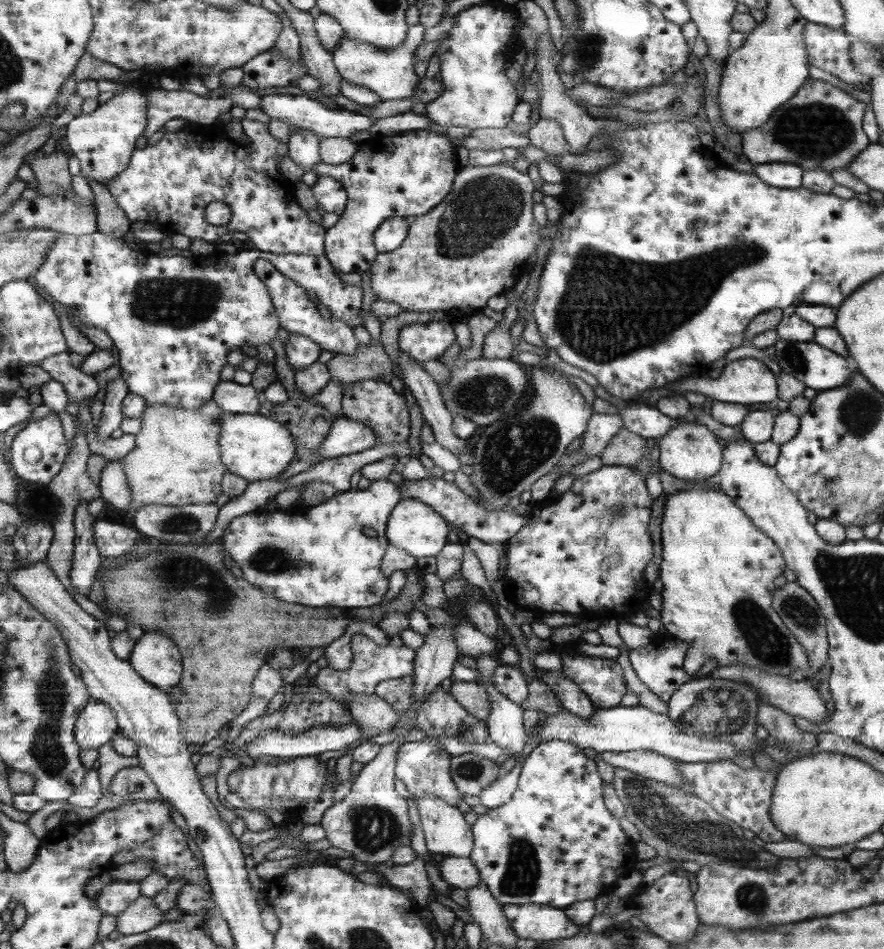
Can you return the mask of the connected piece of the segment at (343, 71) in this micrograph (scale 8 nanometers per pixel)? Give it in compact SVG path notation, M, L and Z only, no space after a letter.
M415 24L407 32L406 41L400 47L390 50L382 51L372 47L370 44L358 43L354 38L345 36L342 41L338 42L336 51L332 53L333 61L337 71L340 73L341 80L345 80L348 84L356 84L364 88L368 88L380 96L381 100L410 98L415 91L415 86L420 82L421 77L415 73L414 62L415 51L424 40L425 28L423 24Z

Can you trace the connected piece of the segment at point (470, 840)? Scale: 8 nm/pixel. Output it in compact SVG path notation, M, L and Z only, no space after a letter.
M421 794L419 798L412 796L418 804L420 822L425 832L428 852L440 853L445 856L470 857L474 846L473 830L464 819L462 812L454 806L446 804L433 794Z

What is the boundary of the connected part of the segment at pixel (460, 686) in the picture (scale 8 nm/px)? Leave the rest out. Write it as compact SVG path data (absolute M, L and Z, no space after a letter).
M458 681L451 684L450 694L474 718L485 721L491 716L491 697L478 681Z

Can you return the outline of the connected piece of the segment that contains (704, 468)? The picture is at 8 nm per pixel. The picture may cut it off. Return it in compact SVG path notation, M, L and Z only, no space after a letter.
M693 421L681 422L680 425L670 429L660 442L660 467L668 475L689 482L694 480L710 480L716 478L723 467L722 446L706 426Z

